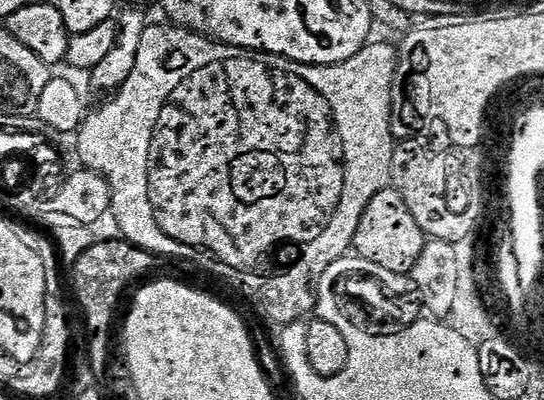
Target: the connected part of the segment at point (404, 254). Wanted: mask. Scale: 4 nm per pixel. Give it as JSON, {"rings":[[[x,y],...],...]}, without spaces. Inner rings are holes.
{"rings":[[[387,188],[372,196],[360,220],[353,249],[357,257],[367,258],[372,264],[380,264],[380,268],[388,268],[388,272],[397,274],[409,275],[421,262],[422,255],[428,249],[428,235],[422,231],[422,225],[408,208],[406,196],[401,189]]]}

